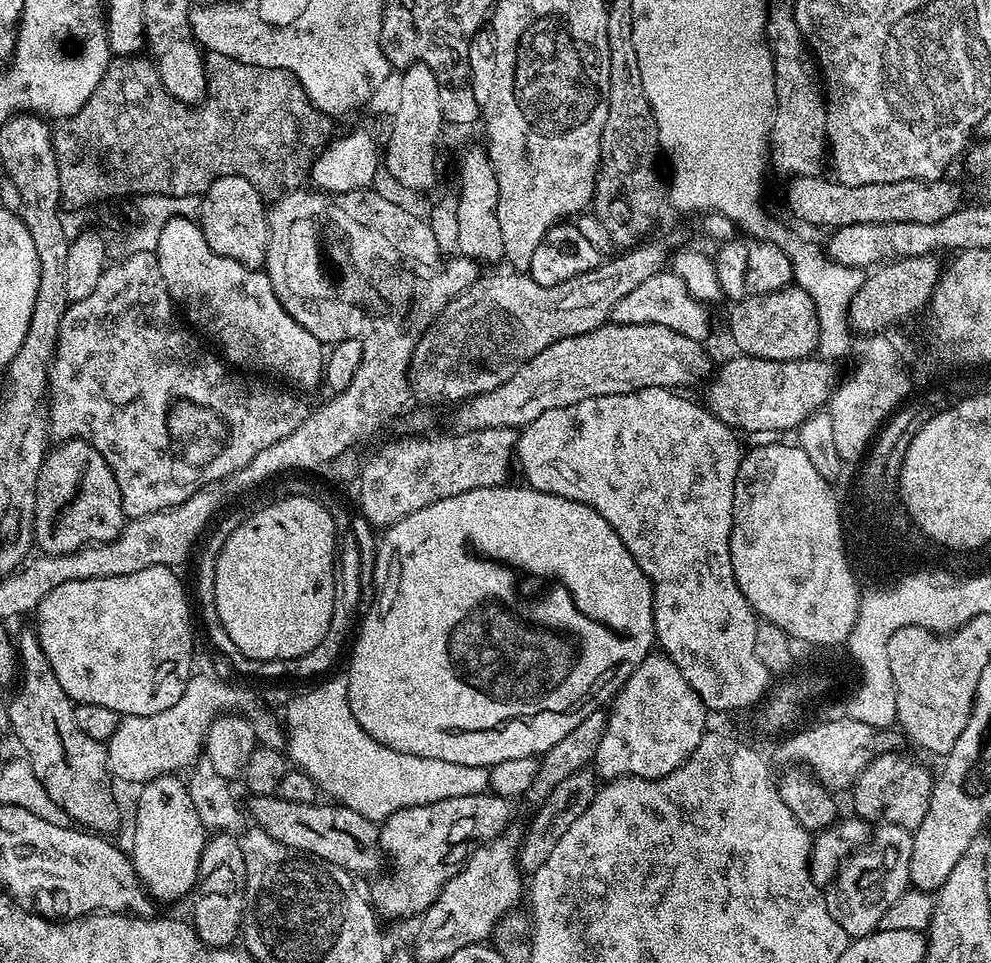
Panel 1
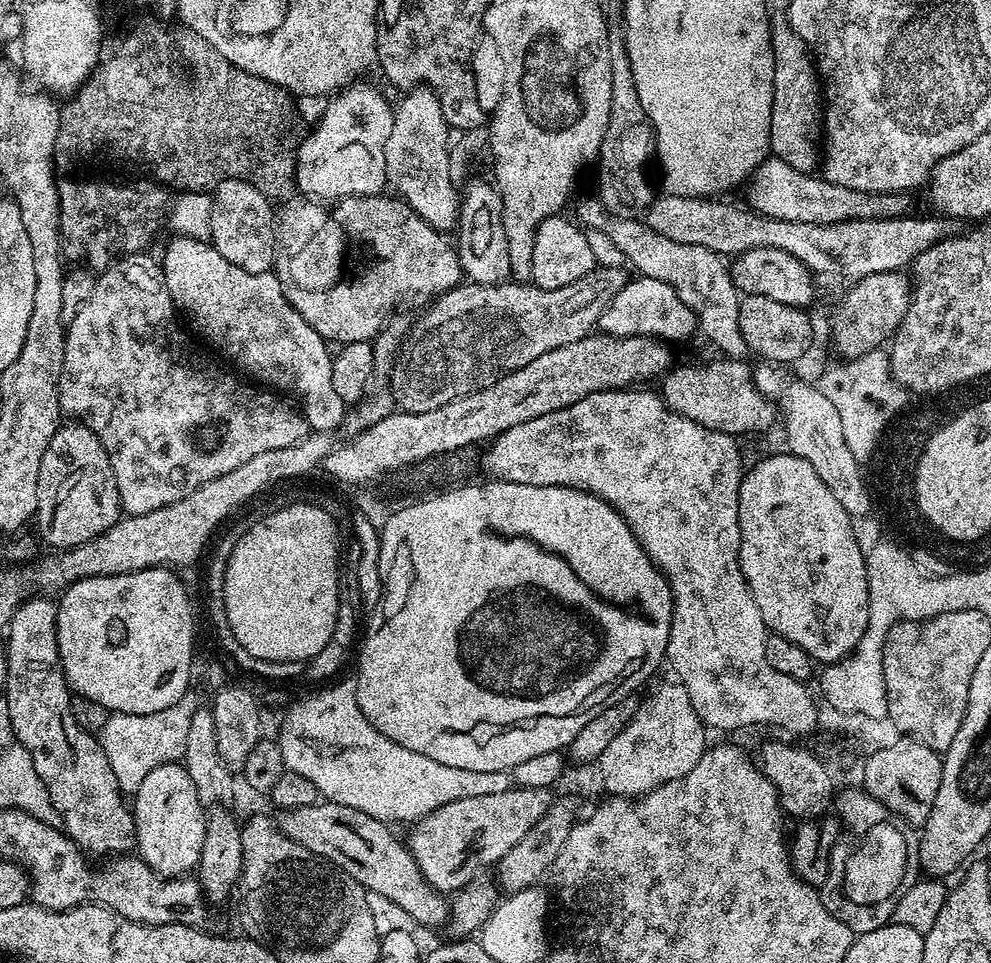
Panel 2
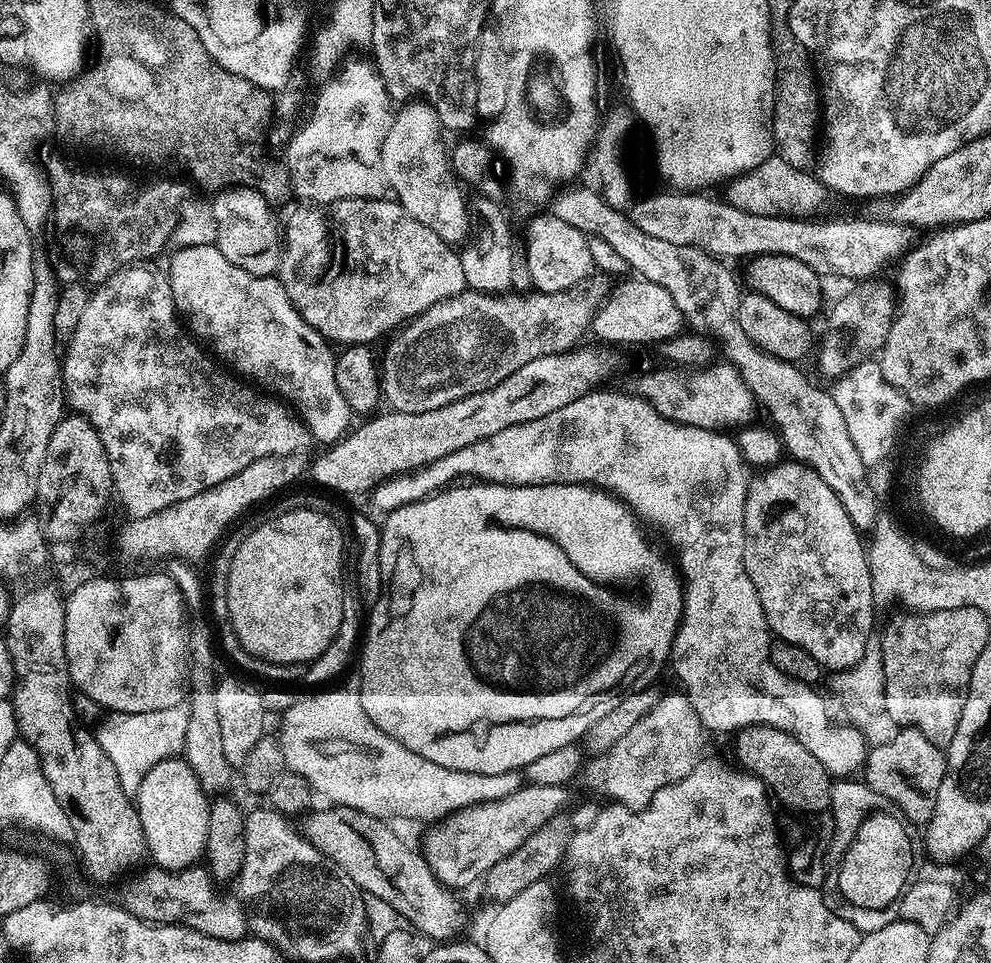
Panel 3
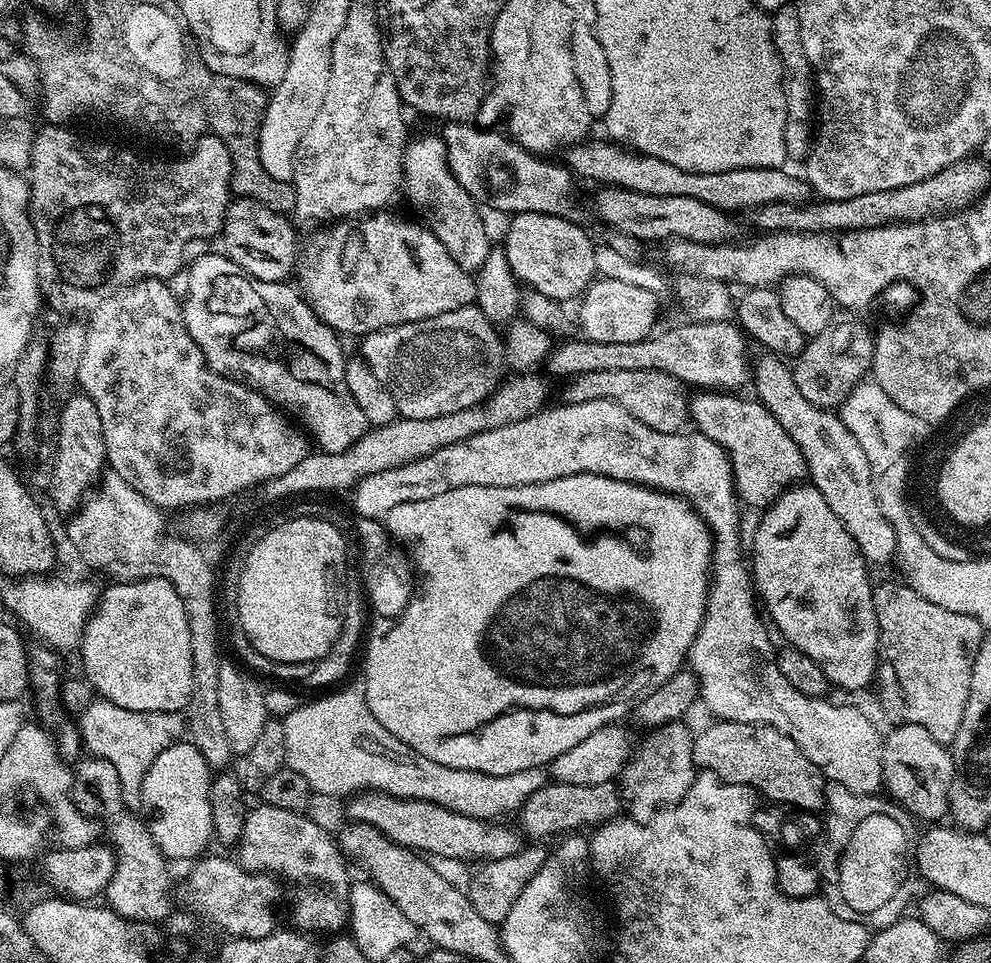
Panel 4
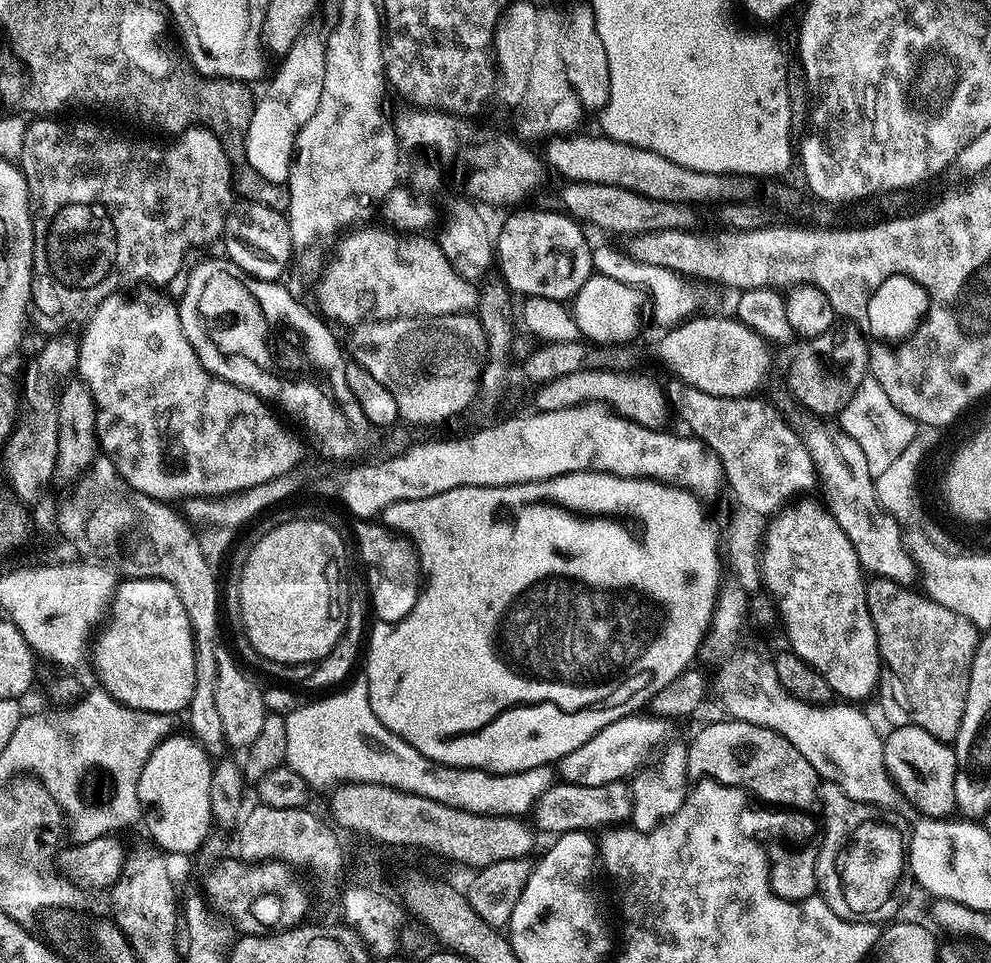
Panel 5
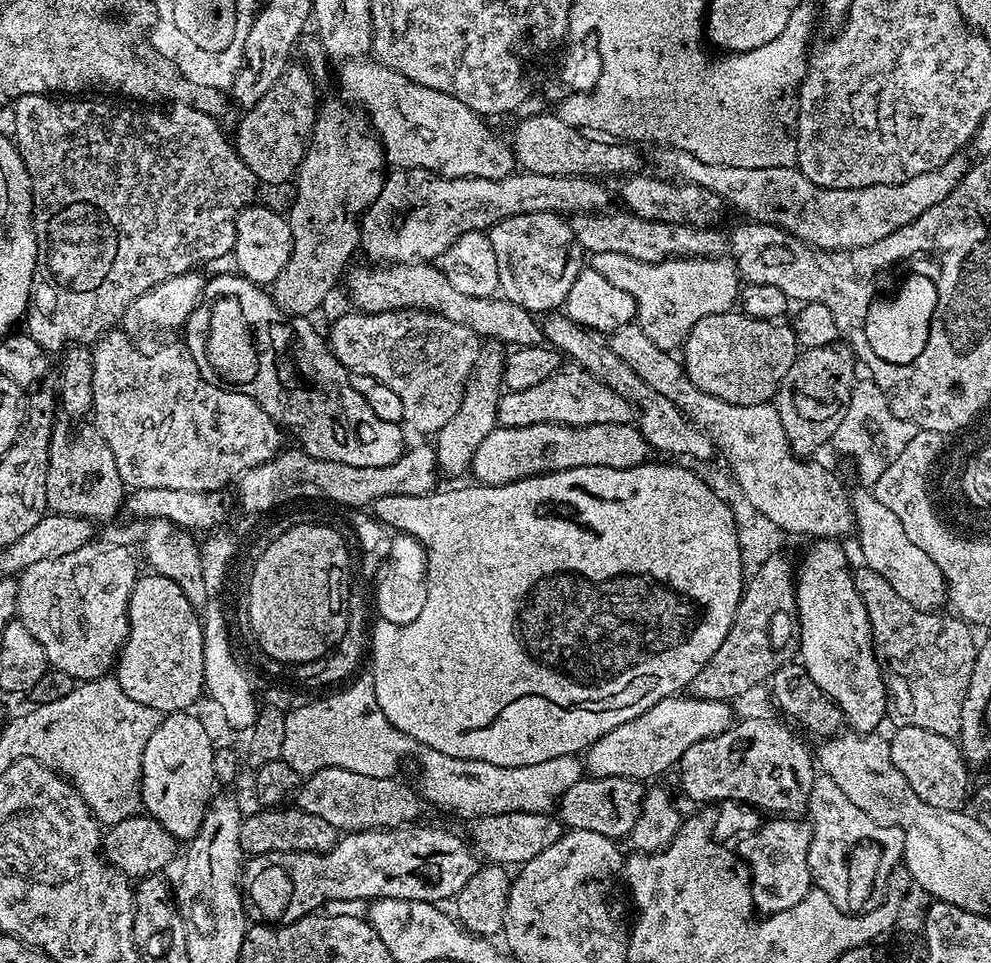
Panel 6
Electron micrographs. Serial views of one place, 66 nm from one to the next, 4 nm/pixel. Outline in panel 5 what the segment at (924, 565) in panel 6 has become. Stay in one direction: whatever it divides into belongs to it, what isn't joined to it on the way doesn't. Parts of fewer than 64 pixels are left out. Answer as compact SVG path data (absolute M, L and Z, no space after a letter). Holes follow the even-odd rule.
M840 430L836 434L812 432L806 436L819 483L829 492L827 511L836 519L836 524L842 526L846 538L850 538L850 546L854 546L854 554L858 554L858 562L865 573L901 586L914 585L918 569L905 533L900 523L880 505L862 448L847 433Z

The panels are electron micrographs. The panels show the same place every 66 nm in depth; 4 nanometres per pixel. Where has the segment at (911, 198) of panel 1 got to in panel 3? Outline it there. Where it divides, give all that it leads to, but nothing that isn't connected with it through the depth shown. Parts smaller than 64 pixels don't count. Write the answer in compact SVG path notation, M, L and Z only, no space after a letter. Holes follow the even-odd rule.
M773 154L761 164L755 164L748 172L732 177L722 188L722 199L737 210L746 210L746 214L763 216L788 216L808 218L824 204L826 189L819 176L803 168L790 166L778 154Z

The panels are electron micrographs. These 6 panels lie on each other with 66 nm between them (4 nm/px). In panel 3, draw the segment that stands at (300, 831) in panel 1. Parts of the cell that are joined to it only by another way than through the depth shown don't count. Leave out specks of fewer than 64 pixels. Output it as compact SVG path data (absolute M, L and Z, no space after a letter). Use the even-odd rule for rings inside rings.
M324 806L324 809L321 812L313 811L311 814L305 815L302 820L302 831L305 837L310 841L310 843L315 846L317 850L320 851L326 858L330 858L330 862L334 862L338 865L338 867L349 876L354 883L356 883L357 888L360 889L361 893L373 896L376 900L381 900L382 903L385 904L388 908L393 908L394 911L397 912L398 915L401 916L404 921L407 922L421 937L427 938L429 936L430 939L436 940L432 942L452 942L457 939L456 936L460 931L464 928L464 908L460 905L460 900L455 891L453 889L448 888L442 882L438 880L438 878L434 874L434 870L431 869L431 866L428 865L428 860L423 851L418 850L415 852L414 849L411 848L410 845L407 844L406 841L403 840L402 837L399 836L398 833L392 829L393 825L386 820L379 820L378 818L374 818L370 814L362 814L362 810L354 810L353 808L341 808L339 806Z

